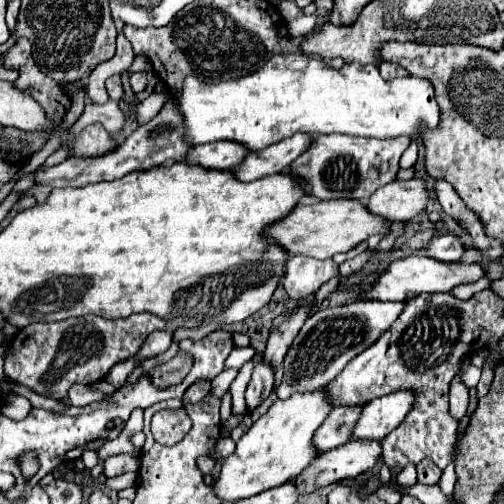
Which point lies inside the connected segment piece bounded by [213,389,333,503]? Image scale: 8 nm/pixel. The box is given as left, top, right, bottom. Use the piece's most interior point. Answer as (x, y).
(278, 446)

